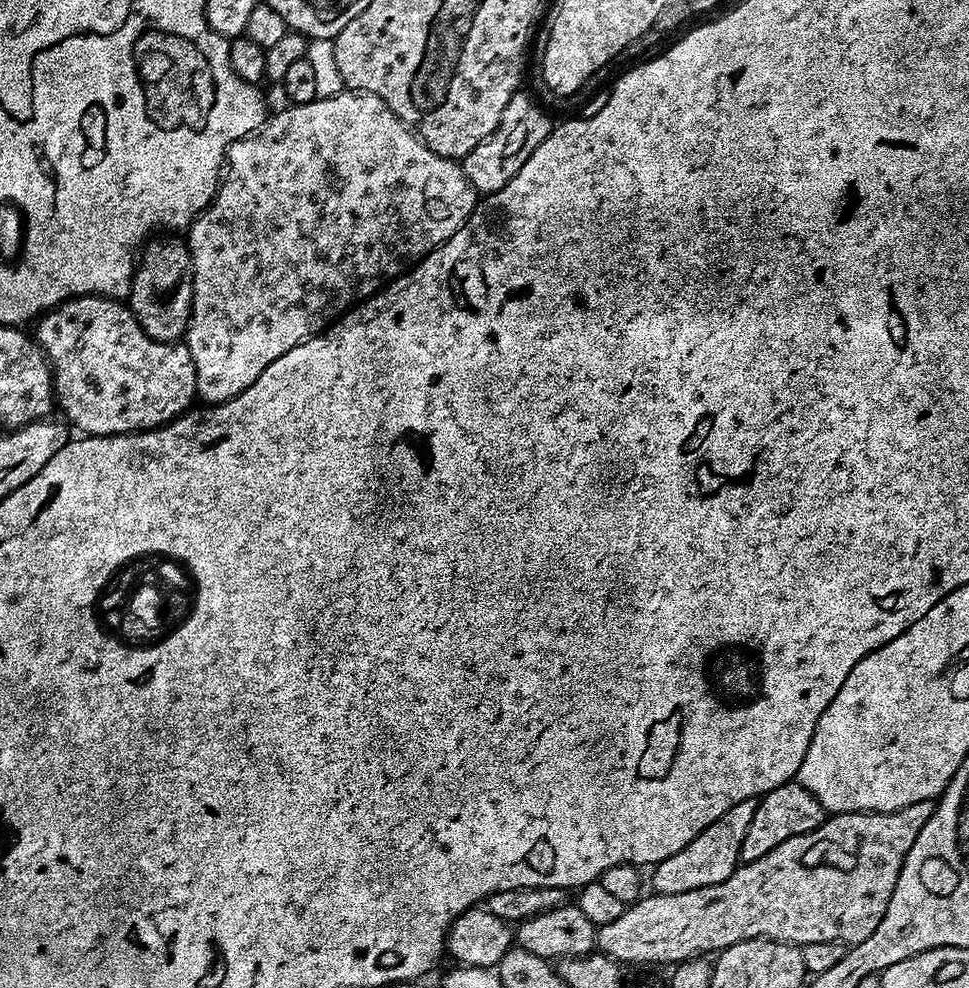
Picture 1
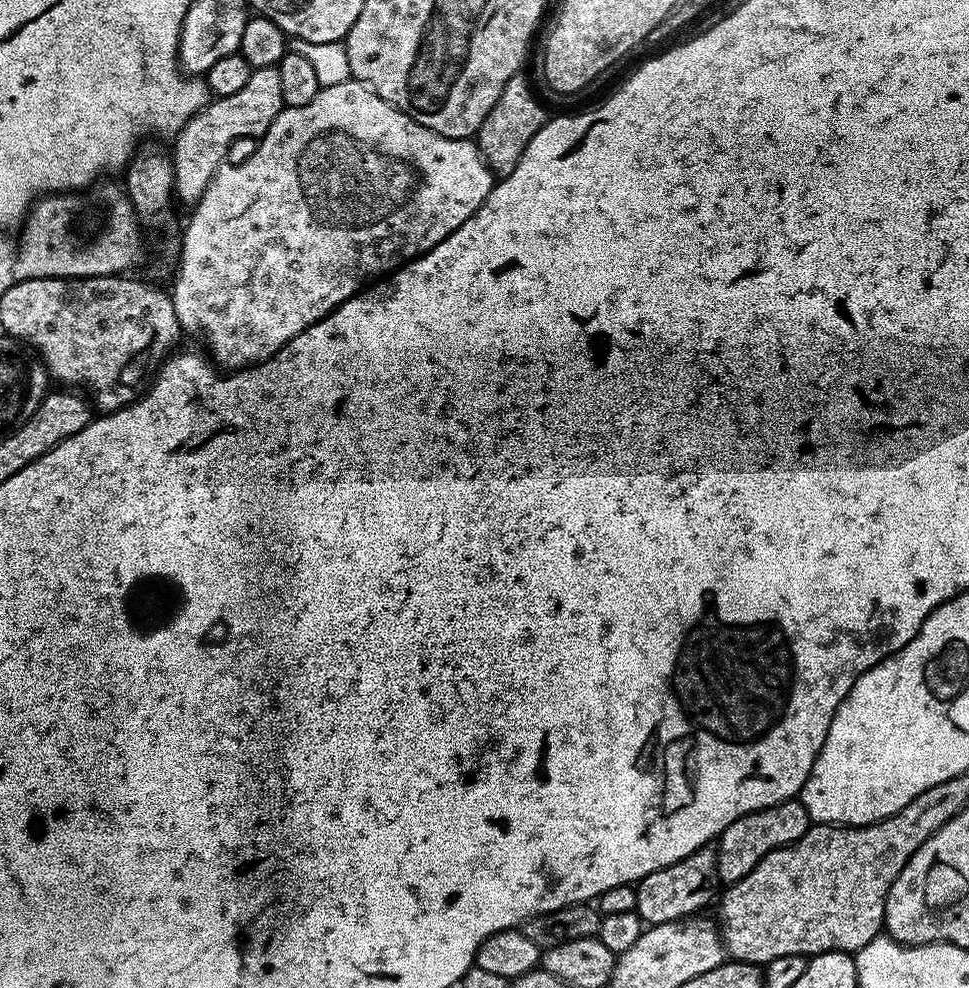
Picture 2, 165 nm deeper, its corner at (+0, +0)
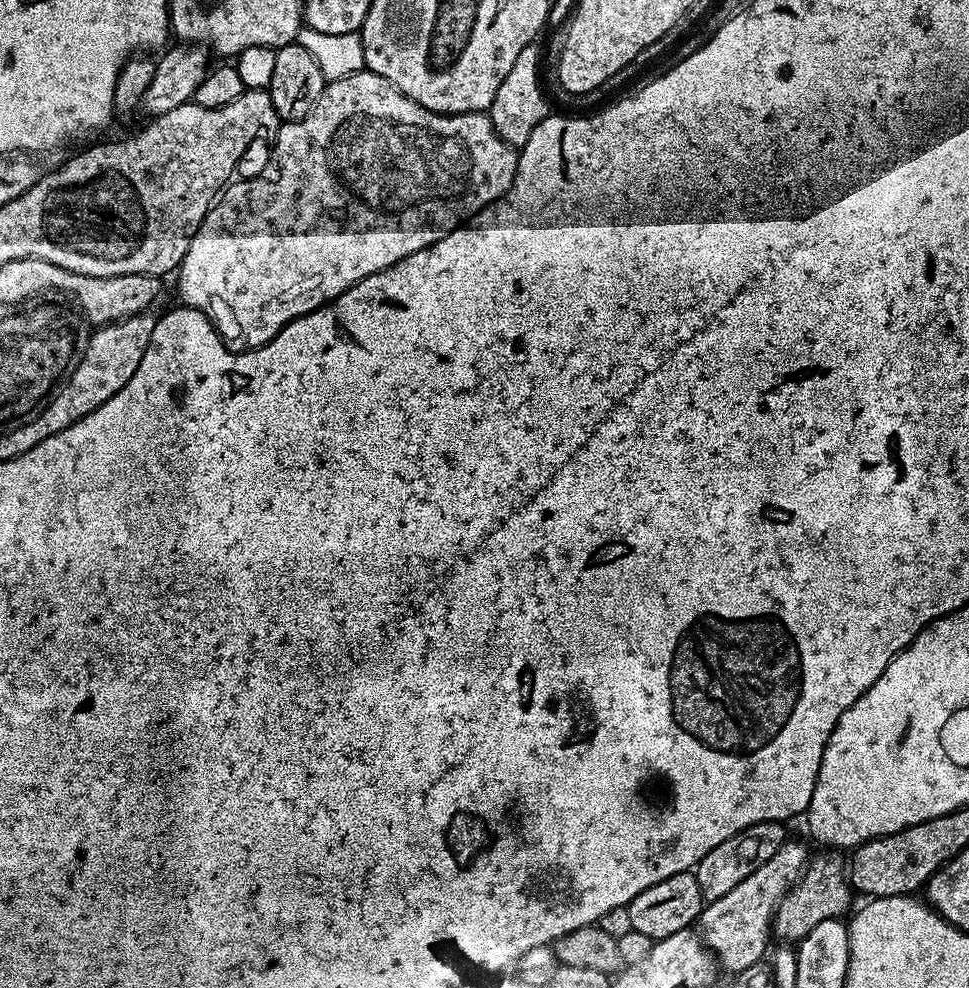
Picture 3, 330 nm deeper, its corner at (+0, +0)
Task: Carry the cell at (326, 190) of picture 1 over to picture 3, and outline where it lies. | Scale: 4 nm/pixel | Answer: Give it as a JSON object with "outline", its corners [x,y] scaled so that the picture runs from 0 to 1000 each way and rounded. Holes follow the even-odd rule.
{"outline":[[[379,71],[335,84],[322,113],[311,121],[290,124],[283,135],[283,141],[285,147],[281,150],[281,159],[273,164],[268,178],[260,178],[257,182],[245,181],[228,193],[216,211],[208,229],[200,237],[184,272],[189,311],[202,312],[205,316],[213,317],[230,342],[231,349],[241,356],[256,356],[259,352],[270,351],[283,343],[296,328],[320,318],[325,312],[333,312],[342,304],[350,302],[356,294],[374,285],[374,281],[390,277],[407,269],[415,261],[460,241],[460,237],[482,227],[488,219],[494,219],[503,206],[515,202],[533,184],[534,151],[512,135],[507,116],[482,113],[472,117],[457,117],[445,113],[431,107],[431,103],[419,99],[419,95],[412,93],[398,79]]]}

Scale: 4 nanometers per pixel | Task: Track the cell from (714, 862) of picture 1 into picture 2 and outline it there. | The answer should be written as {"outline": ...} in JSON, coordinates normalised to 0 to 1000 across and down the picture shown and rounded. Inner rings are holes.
{"outline":[[[728,856],[716,860],[708,868],[687,877],[683,881],[675,881],[666,891],[655,896],[656,923],[666,936],[696,935],[699,931],[717,928],[741,903],[741,881],[739,880],[738,857]]]}

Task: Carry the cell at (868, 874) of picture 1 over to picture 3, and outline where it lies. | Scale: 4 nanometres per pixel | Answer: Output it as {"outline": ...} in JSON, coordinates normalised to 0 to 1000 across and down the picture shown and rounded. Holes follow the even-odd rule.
{"outline":[[[846,866],[829,880],[825,891],[816,896],[813,903],[805,910],[797,928],[796,942],[805,953],[825,953],[840,941],[846,933],[866,932],[867,927],[876,926],[875,918],[879,915],[881,900],[873,886],[873,874],[863,866]]]}

